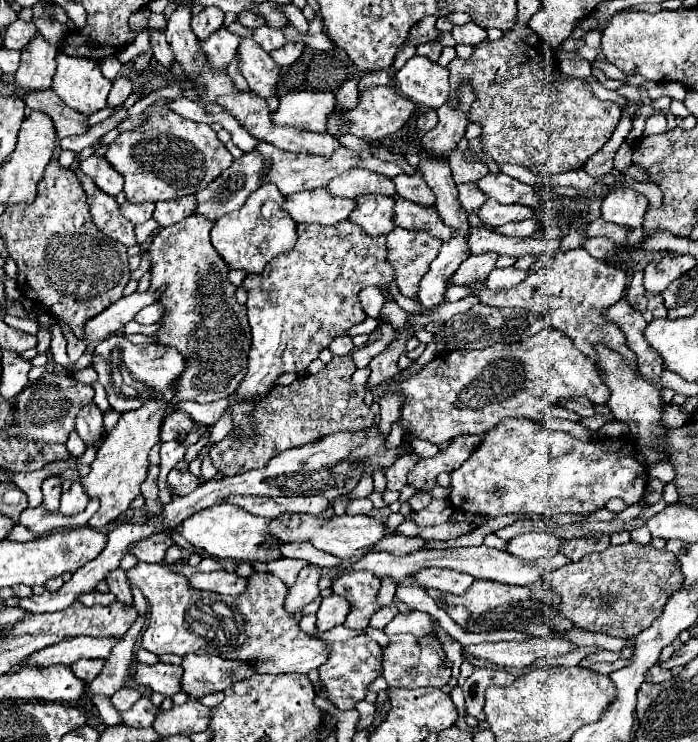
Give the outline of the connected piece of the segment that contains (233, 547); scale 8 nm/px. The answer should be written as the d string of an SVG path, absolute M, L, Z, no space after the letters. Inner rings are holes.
M215 504L209 506L197 514L193 514L191 518L187 518L185 522L181 522L177 526L179 534L193 544L195 548L207 552L209 556L217 558L217 560L237 560L237 562L273 562L283 558L279 546L285 544L283 540L275 538L269 532L267 526L267 518L259 518L249 514L247 510L241 510L239 506L233 504Z

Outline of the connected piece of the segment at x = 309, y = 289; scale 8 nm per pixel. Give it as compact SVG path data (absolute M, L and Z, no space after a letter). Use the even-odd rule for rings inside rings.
M341 220L333 226L321 224L297 224L297 242L287 254L273 258L261 274L247 274L243 288L249 294L247 316L251 324L251 350L249 350L249 372L237 388L239 398L251 398L269 394L273 382L283 372L303 372L307 366L325 350L333 338L345 336L355 324L361 324L367 314L359 302L359 292L367 286L389 288L395 280L395 270L387 262L387 236L369 236L357 224Z

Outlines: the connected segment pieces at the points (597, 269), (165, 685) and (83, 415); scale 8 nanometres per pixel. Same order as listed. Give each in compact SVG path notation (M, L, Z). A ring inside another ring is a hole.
M585 248L559 252L557 256L549 258L549 262L543 268L529 270L527 278L519 286L507 290L489 290L485 286L485 280L477 280L469 284L469 288L473 288L471 296L479 298L481 304L525 308L529 312L537 312L545 316L553 328L569 336L575 348L593 362L599 360L595 352L595 344L603 344L615 350L617 354L621 354L629 362L629 366L637 370L637 358L625 346L625 338L621 330L601 314L607 306L613 306L623 298L625 286L627 286L627 274L621 268L593 258Z
M137 662L133 680L137 686L149 688L151 692L159 692L163 696L173 696L181 690L181 666L173 664L141 664Z
M95 402L89 404L81 404L81 410L77 412L75 418L75 432L81 436L83 442L91 444L91 442L101 442L101 426L103 426L103 414L97 408Z

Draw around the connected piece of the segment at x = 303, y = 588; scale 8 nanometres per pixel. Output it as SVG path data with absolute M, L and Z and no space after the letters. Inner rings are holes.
M307 566L299 572L299 578L295 582L295 586L289 590L287 598L285 598L285 608L289 610L289 614L301 610L305 604L309 604L313 598L319 596L319 578L321 578L321 570L317 566Z

